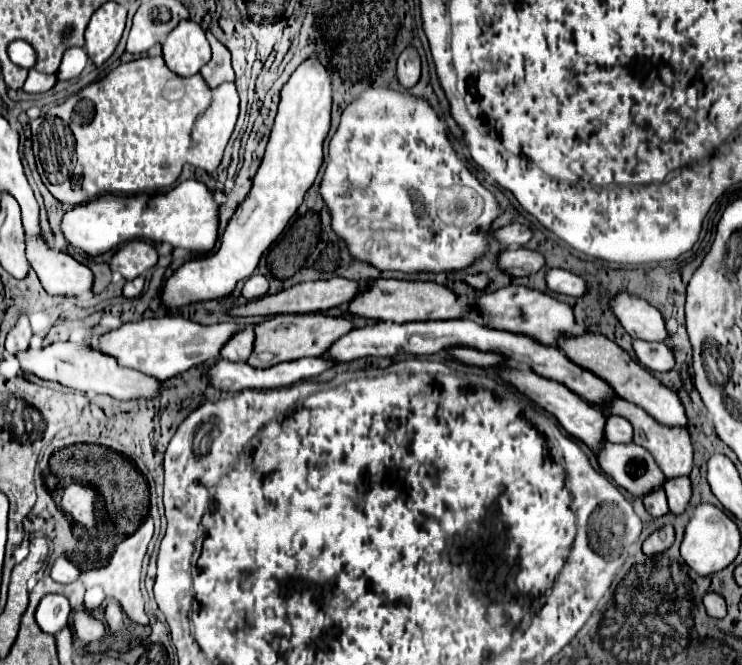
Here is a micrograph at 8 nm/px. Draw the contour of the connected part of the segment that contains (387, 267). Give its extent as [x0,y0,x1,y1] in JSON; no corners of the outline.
[320,87,502,273]

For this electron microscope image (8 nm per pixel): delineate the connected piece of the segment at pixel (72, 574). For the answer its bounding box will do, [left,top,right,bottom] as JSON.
[52,557,80,583]

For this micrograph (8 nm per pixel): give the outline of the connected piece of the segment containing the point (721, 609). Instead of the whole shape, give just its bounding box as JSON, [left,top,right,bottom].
[704,593,726,617]

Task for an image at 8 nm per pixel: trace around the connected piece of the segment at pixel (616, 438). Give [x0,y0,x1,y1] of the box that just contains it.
[604,415,632,443]

